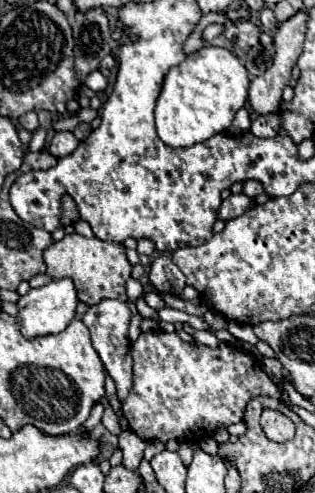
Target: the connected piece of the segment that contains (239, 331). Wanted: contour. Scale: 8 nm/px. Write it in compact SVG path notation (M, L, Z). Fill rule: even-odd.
M232 320L232 322L228 322L228 332L232 336L236 336L238 340L246 340L250 344L256 344L258 342L258 338L252 332L252 326L248 326L248 324L238 324L238 322Z

